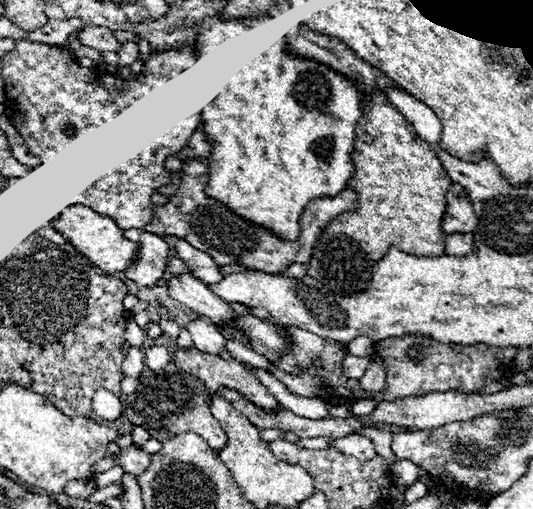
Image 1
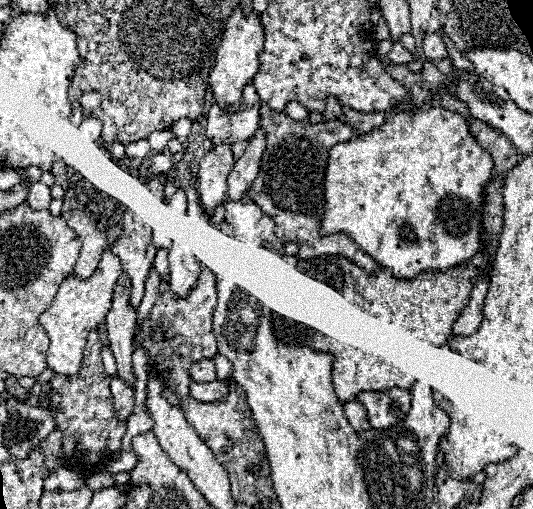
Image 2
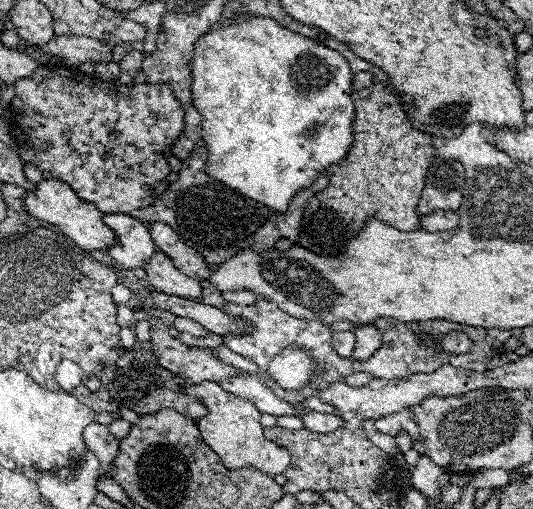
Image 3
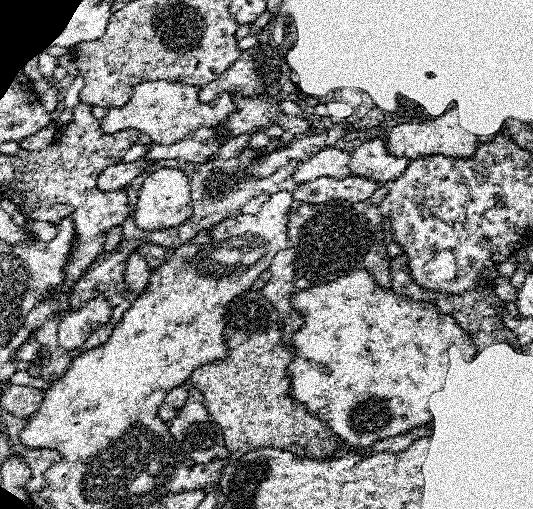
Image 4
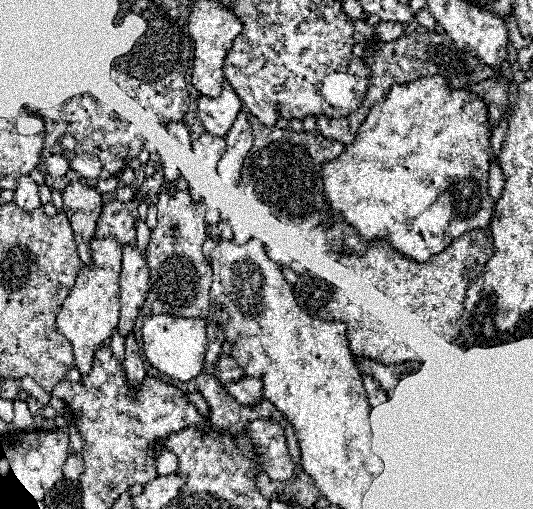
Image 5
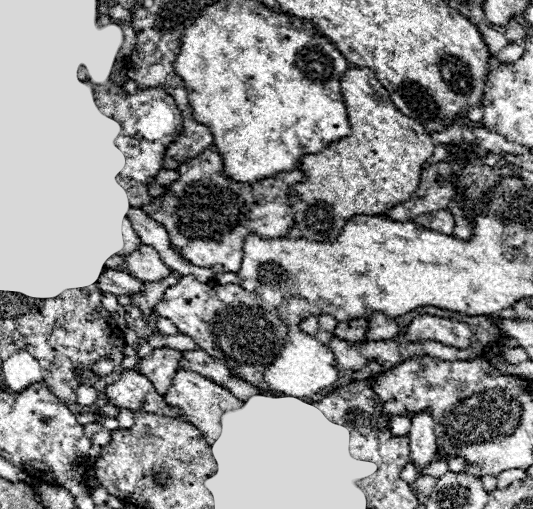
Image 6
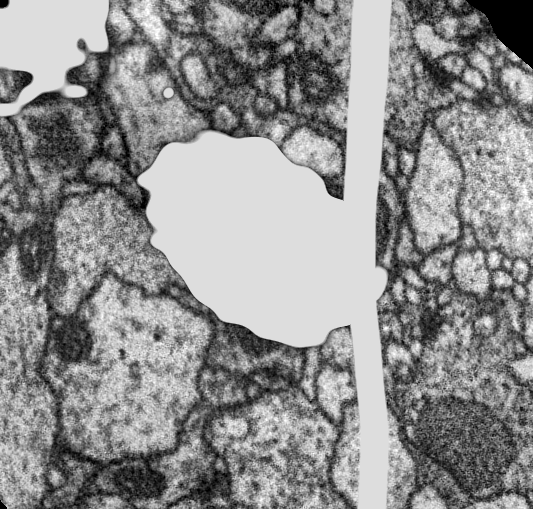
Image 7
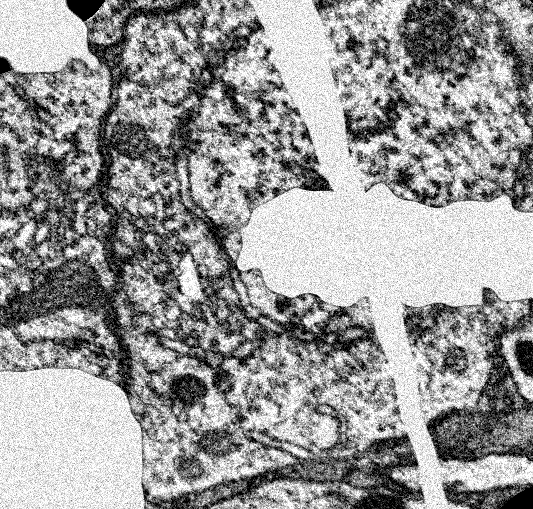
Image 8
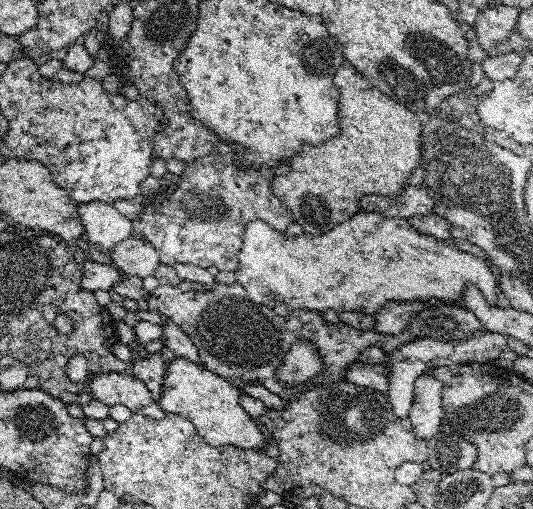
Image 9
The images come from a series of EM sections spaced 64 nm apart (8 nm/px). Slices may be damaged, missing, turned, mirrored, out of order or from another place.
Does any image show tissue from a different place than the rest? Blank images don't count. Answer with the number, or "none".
8

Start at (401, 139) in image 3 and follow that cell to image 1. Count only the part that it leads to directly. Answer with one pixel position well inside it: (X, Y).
(400, 182)

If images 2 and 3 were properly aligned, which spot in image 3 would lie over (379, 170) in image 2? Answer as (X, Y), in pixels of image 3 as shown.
(244, 138)

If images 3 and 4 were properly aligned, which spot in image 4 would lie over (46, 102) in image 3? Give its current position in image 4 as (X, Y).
(529, 199)

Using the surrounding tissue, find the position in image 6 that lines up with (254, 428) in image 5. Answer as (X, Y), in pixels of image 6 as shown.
(413, 342)

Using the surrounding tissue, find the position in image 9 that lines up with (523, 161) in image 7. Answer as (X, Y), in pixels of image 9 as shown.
(182, 500)

